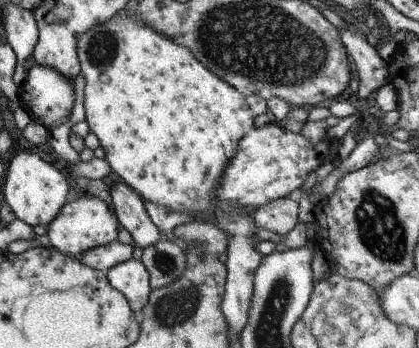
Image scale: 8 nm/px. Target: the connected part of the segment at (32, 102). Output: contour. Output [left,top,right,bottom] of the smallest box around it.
[19,64,75,130]

